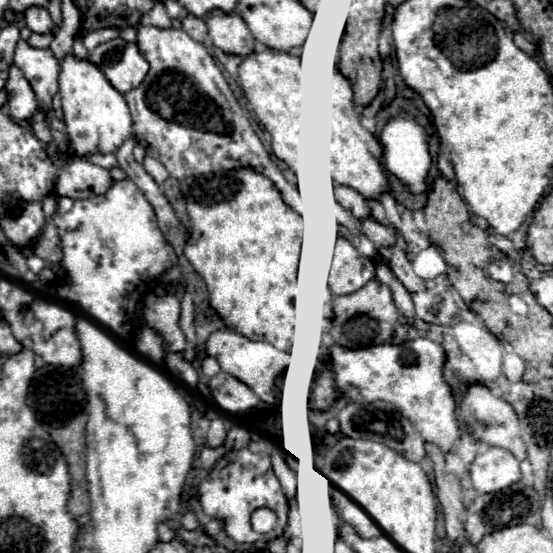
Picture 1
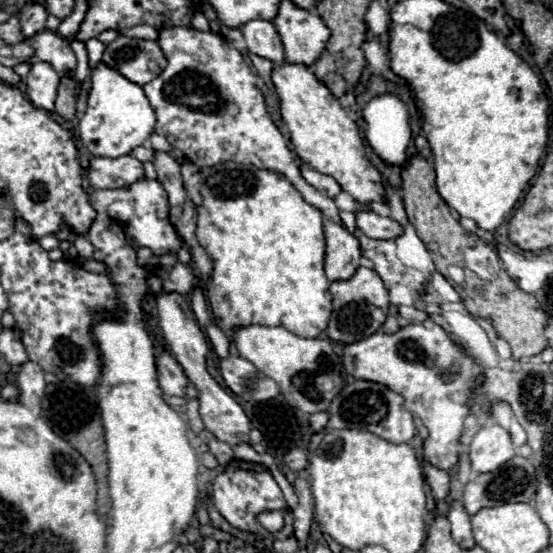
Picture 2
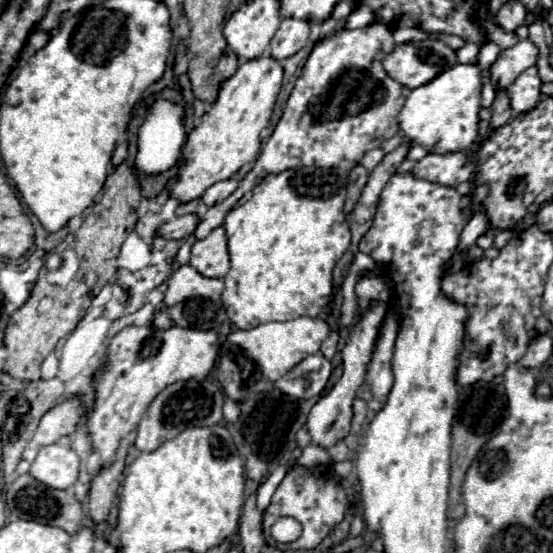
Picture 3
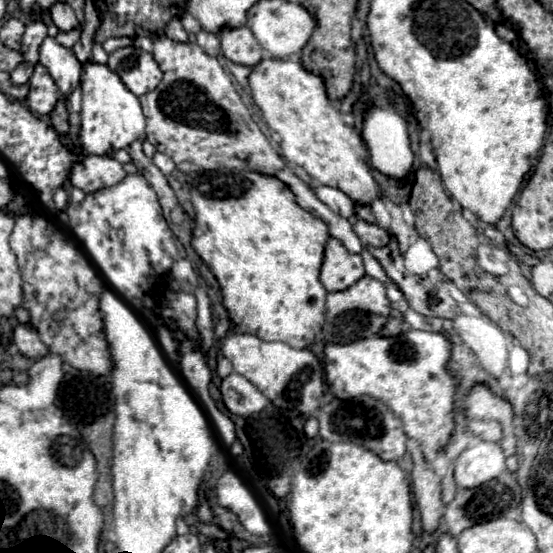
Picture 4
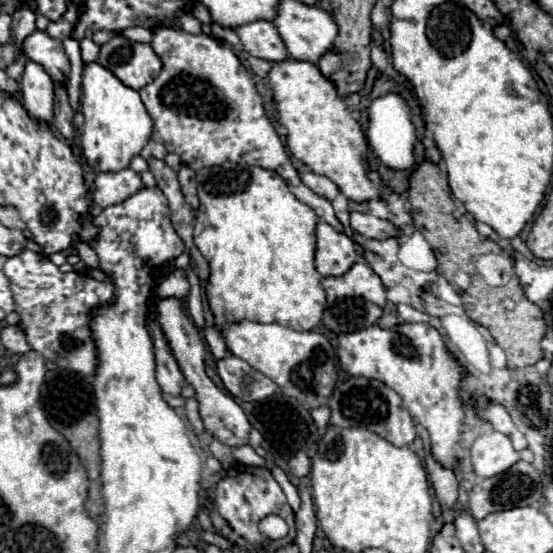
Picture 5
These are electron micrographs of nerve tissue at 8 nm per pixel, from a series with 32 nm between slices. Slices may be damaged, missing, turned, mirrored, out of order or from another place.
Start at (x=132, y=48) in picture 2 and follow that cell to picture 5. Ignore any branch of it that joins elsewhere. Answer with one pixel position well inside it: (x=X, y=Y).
(x=137, y=65)

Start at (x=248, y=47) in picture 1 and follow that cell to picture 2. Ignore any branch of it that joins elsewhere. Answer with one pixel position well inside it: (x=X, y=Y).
(x=262, y=38)

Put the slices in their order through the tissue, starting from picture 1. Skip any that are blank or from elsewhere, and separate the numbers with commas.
1, 4, 3, 5, 2

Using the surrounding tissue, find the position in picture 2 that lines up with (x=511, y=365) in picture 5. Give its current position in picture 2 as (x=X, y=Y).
(x=517, y=357)

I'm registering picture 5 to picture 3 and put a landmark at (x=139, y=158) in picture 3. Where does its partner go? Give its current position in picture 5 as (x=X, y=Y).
(x=412, y=157)

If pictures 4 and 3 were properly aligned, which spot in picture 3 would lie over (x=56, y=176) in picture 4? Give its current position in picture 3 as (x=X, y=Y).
(x=491, y=169)

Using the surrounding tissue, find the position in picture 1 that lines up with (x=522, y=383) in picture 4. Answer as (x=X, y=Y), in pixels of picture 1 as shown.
(x=519, y=388)

